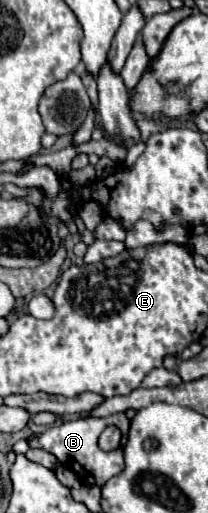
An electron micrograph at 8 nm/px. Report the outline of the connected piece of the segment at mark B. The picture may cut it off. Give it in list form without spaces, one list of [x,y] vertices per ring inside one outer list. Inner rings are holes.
[[[112,414],[112,416],[106,416],[106,418],[94,418],[94,416],[88,416],[88,418],[80,418],[80,420],[72,420],[72,422],[62,422],[60,426],[52,426],[48,428],[46,432],[42,434],[36,434],[32,438],[28,438],[30,446],[32,448],[42,448],[42,450],[48,450],[50,454],[54,454],[62,466],[68,466],[72,468],[74,472],[80,474],[80,478],[86,482],[86,484],[96,484],[96,486],[102,486],[106,480],[110,480],[112,476],[120,474],[124,470],[124,458],[122,458],[122,448],[118,450],[112,450],[112,452],[104,452],[100,450],[98,446],[98,436],[100,432],[110,426],[110,424],[118,424],[120,430],[128,430],[130,422],[124,414]]]

